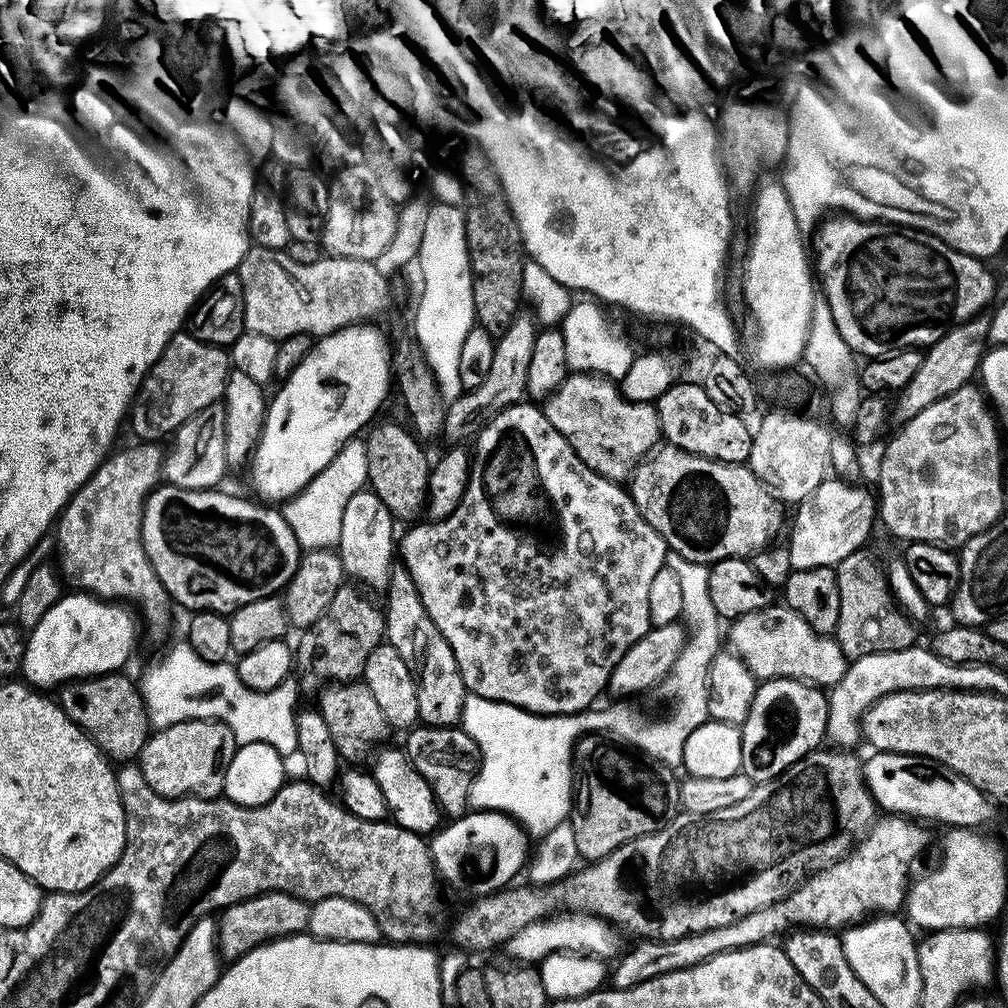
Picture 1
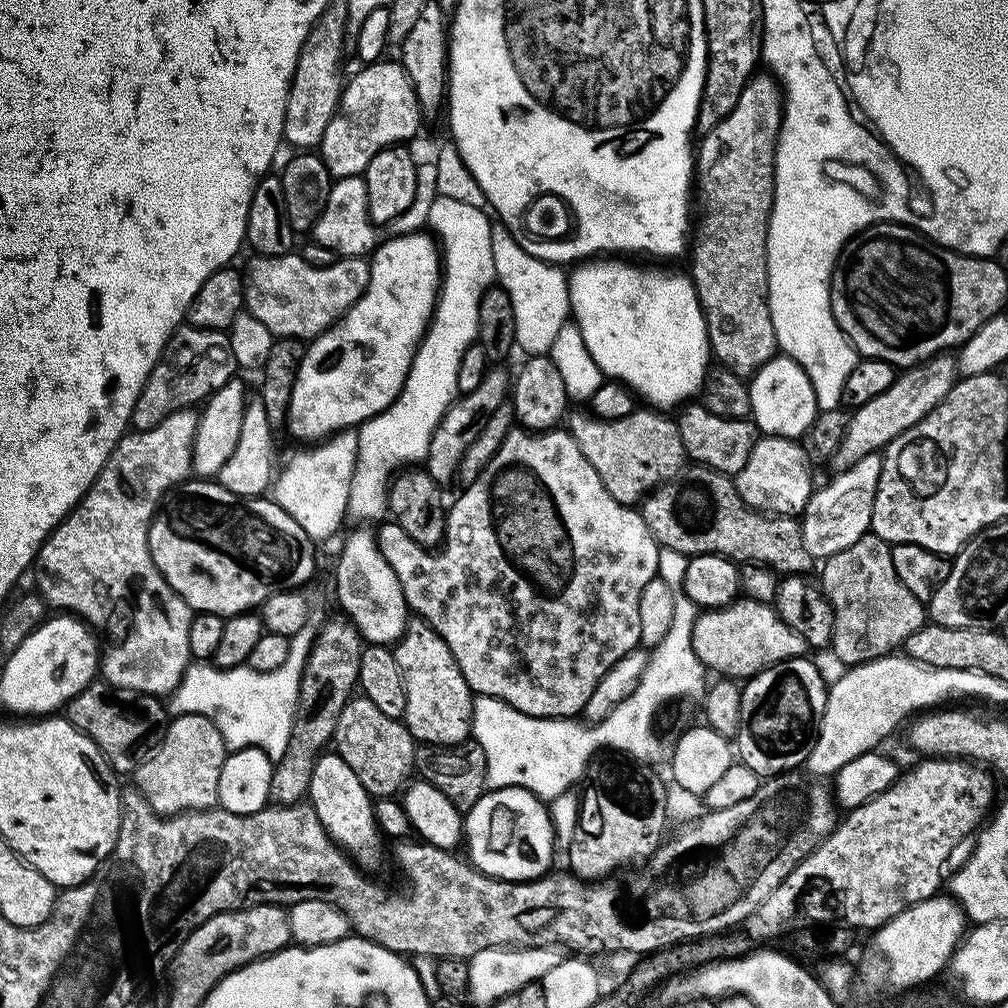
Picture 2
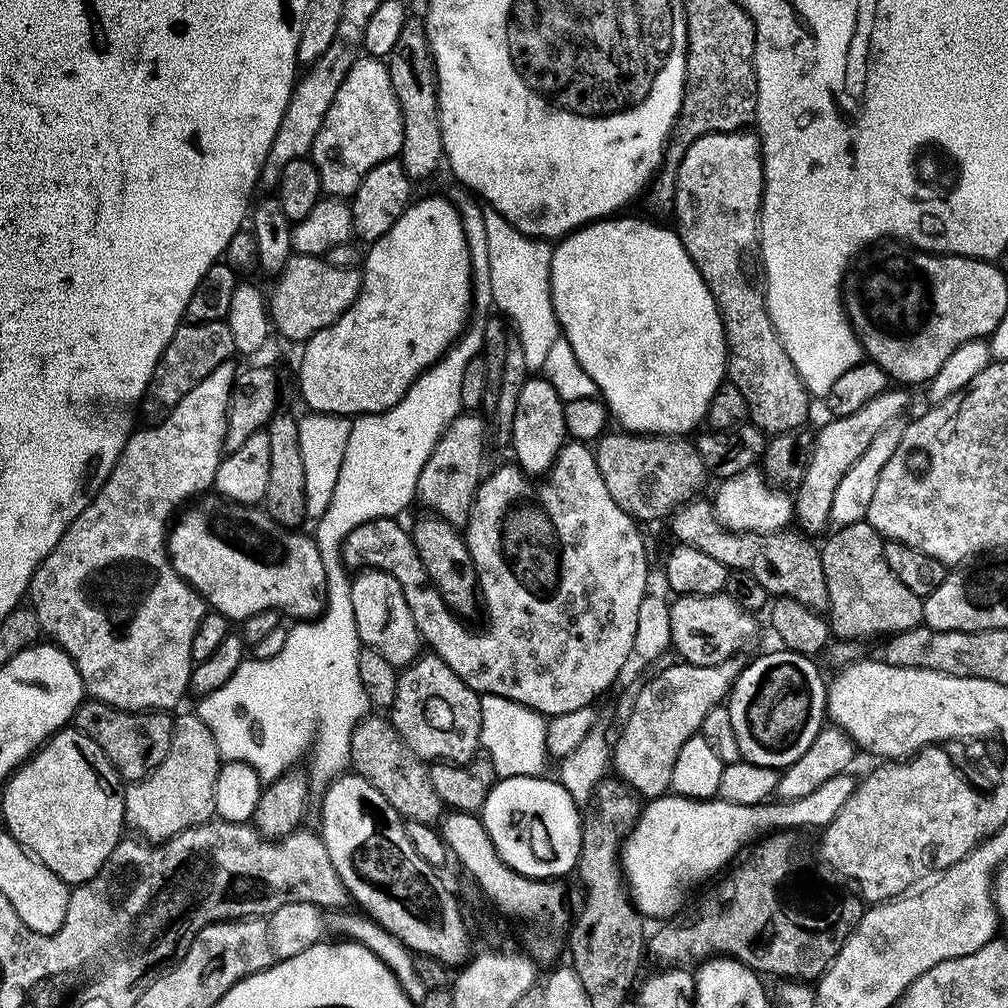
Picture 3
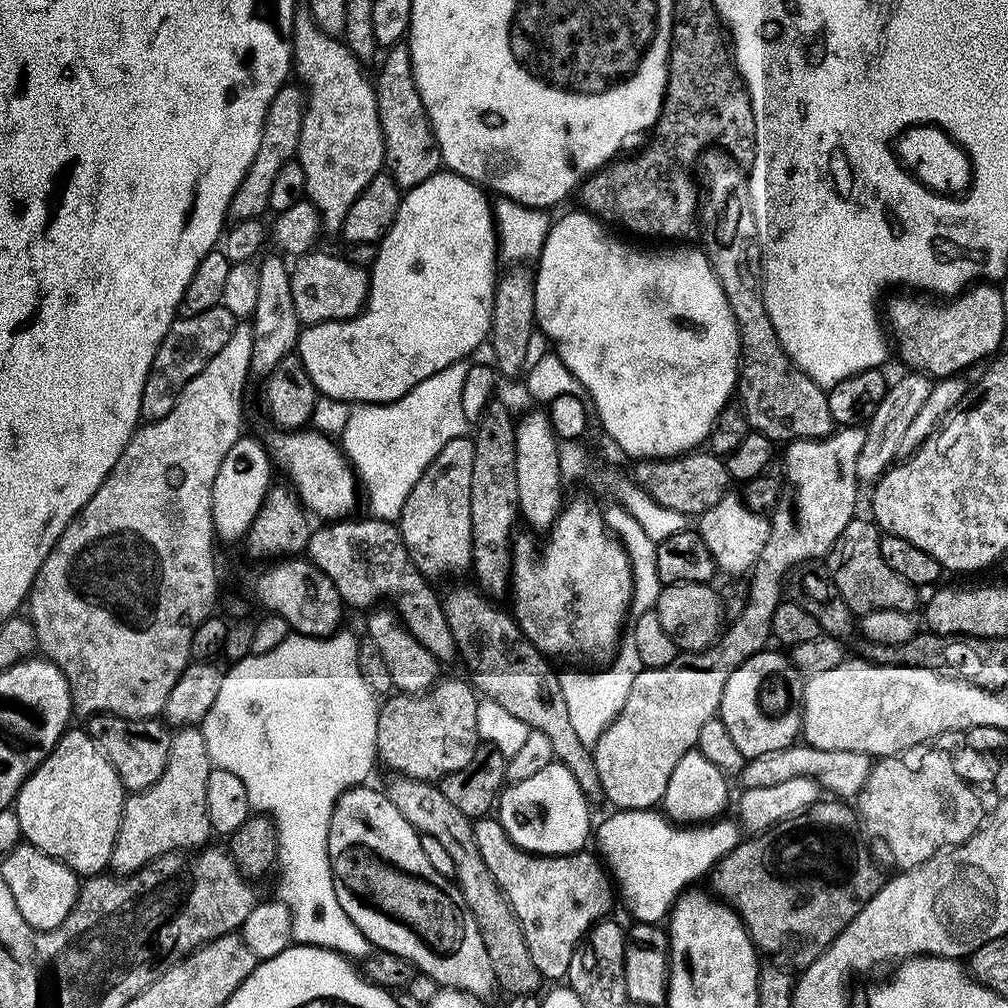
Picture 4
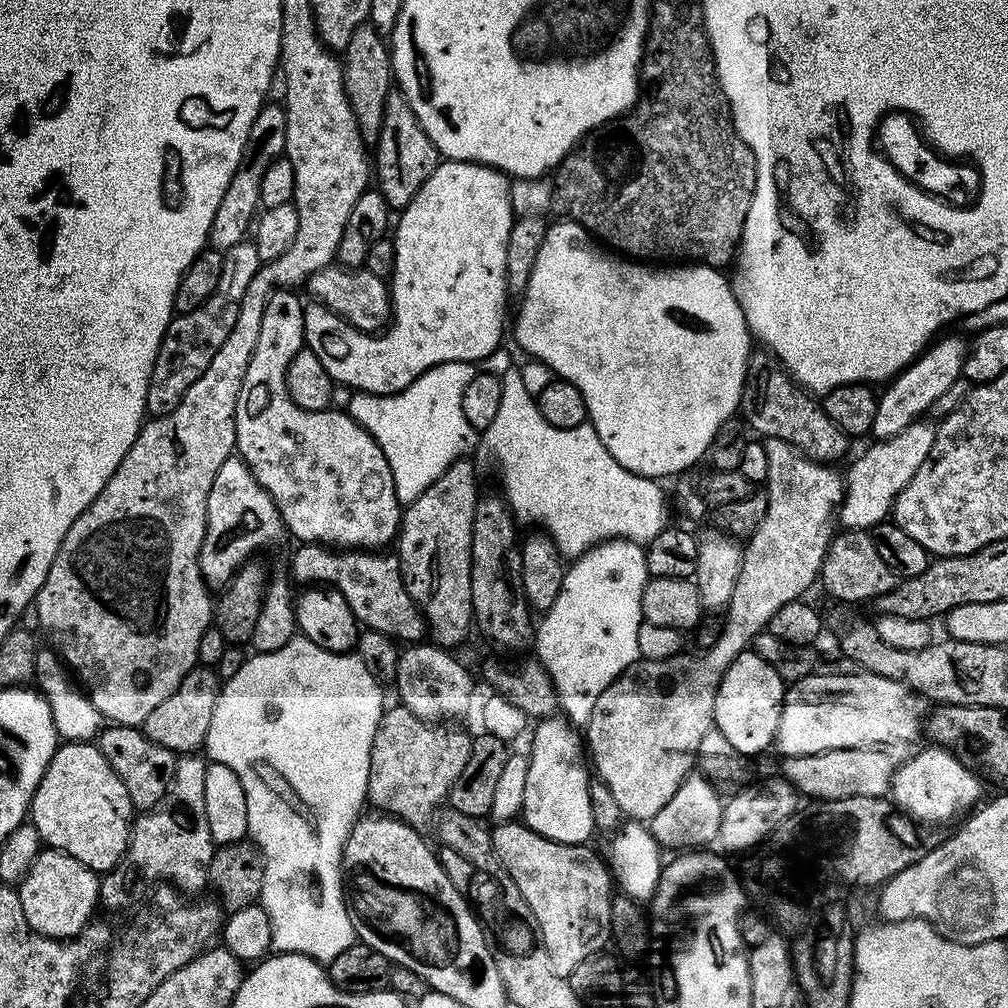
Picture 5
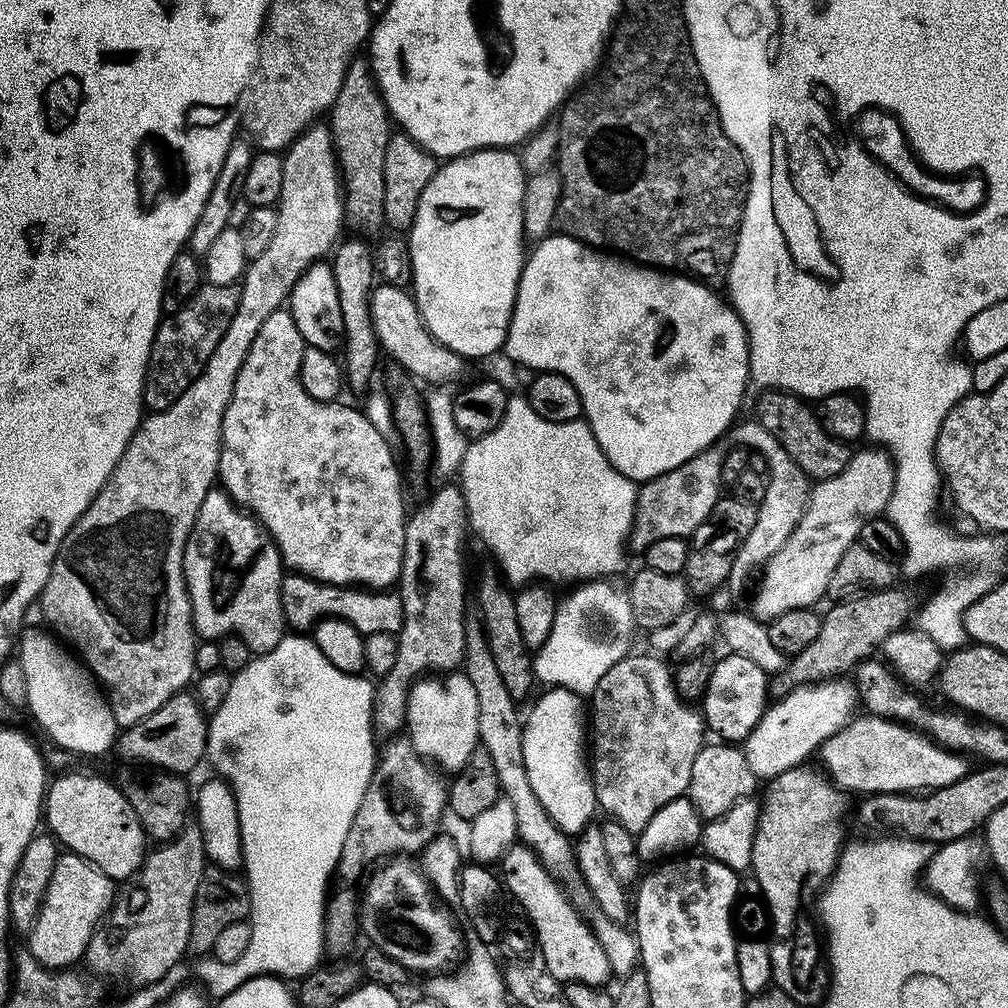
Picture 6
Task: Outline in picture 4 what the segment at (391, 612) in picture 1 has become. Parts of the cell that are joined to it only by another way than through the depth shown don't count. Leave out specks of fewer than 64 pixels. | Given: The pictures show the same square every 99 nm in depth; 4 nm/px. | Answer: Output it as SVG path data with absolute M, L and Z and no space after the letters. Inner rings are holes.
M444 678L426 692L392 694L385 699L389 699L385 704L383 701L376 735L376 750L382 764L384 760L386 767L393 768L393 773L409 776L411 780L439 782L451 772L462 770L462 766L466 766L470 758L474 758L476 747L482 743L478 734L478 696L473 685L467 679L464 680Z

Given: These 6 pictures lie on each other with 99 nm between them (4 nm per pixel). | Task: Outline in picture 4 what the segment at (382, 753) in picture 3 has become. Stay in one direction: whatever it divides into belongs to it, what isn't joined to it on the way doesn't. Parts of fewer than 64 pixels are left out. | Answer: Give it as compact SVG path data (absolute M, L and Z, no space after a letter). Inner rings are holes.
M397 775L386 787L386 795L394 806L398 806L398 814L410 822L421 836L429 836L444 847L450 858L454 858L456 875L454 883L464 895L464 904L474 914L474 922L478 922L478 930L482 934L482 942L486 942L486 954L490 954L490 966L494 966L497 985L505 988L512 996L530 996L541 991L542 977L534 966L534 958L530 958L530 950L526 946L524 928L518 922L514 910L508 904L504 892L494 882L494 874L490 874L478 842L474 838L473 821L454 802L442 794L435 783L427 780L411 780L409 776Z

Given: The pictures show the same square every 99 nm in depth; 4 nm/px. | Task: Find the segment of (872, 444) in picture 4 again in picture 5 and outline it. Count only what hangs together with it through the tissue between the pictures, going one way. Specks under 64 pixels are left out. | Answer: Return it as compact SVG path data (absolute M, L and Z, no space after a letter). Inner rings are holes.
M952 334L944 337L942 340L937 339L934 343L931 343L924 353L921 353L915 360L913 360L907 368L904 369L899 375L893 377L891 382L885 387L884 392L881 391L879 395L878 410L875 411L874 426L872 427L871 435L875 439L888 439L893 437L894 434L898 434L906 426L915 423L916 419L919 419L932 404L939 403L940 399L945 396L946 393L953 391L956 386L956 382L961 379L963 375L964 360L968 354L969 345L967 339Z

